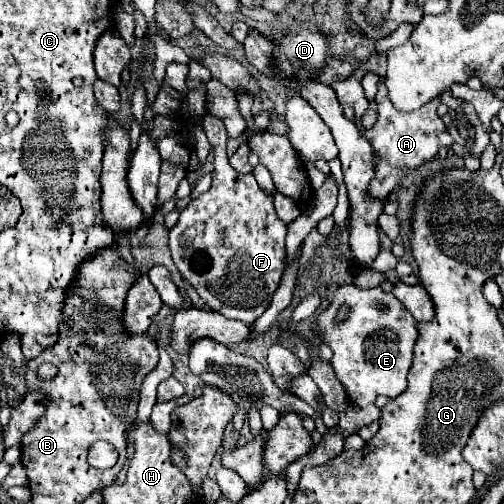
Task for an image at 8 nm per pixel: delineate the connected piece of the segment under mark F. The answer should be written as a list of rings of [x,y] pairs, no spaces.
[[[205,114],[203,130],[215,156],[213,184],[181,210],[179,222],[169,232],[173,262],[211,310],[253,324],[267,310],[285,272],[287,224],[277,216],[273,196],[259,188],[253,174],[239,174],[231,168],[225,154],[225,124]]]

